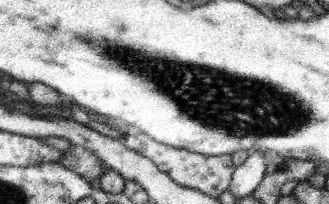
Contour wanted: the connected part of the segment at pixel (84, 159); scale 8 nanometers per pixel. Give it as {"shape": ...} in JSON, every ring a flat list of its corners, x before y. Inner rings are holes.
{"shape":[[70,142,69,144,70,150,64,151,64,157,58,159,58,162,66,168,74,170,89,182,97,177,100,178,102,172,108,167,90,149,84,149,84,147]]}

